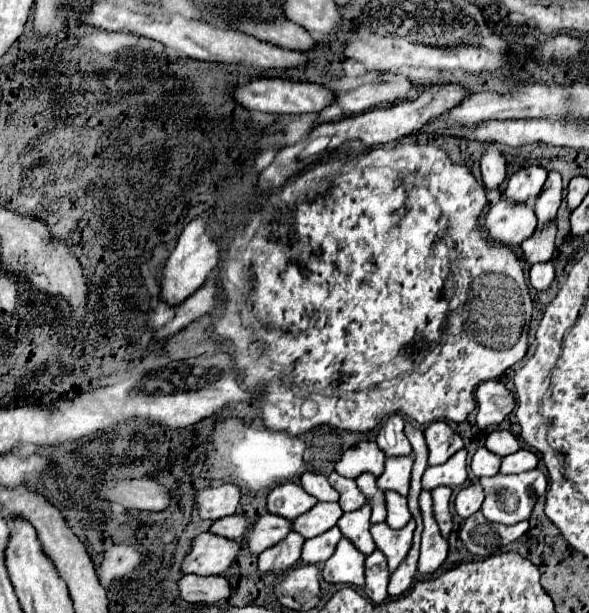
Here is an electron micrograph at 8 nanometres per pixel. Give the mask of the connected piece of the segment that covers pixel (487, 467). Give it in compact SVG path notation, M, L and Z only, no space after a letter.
M485 447L477 449L477 453L471 459L471 471L475 473L477 479L497 475L499 473L499 467L501 467L501 457L495 455L495 453L491 453Z

